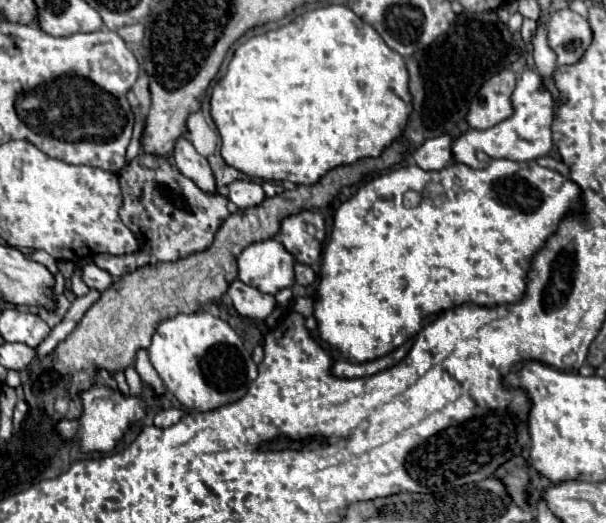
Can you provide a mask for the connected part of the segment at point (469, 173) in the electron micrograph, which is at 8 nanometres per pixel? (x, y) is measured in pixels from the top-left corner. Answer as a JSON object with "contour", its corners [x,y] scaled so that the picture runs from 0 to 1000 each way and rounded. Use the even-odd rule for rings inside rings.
{"contour":[[[810,306],[804,321],[797,325],[784,325],[771,314],[761,310],[744,310],[738,321],[731,325],[698,325],[688,314],[682,317],[665,317],[635,333],[625,333],[619,340],[612,340],[606,352],[599,352],[599,359],[589,363],[586,375],[579,375],[573,386],[566,386],[550,417],[550,440],[543,459],[533,470],[533,489],[530,489],[530,516],[526,516],[526,547],[520,554],[520,581],[517,581],[517,604],[523,612],[523,635],[526,646],[536,650],[550,669],[556,669],[566,685],[573,685],[583,696],[599,696],[619,685],[629,685],[635,677],[645,677],[655,662],[662,662],[672,646],[685,642],[701,620],[708,620],[711,604],[721,604],[741,589],[761,585],[767,577],[784,577],[794,585],[820,585],[820,581],[840,581],[840,577],[853,577],[863,558],[866,558],[866,539],[870,539],[870,516],[876,505],[876,493],[883,482],[889,482],[899,467],[899,459],[919,440],[922,421],[942,405],[942,402],[955,402],[959,394],[959,363],[949,348],[942,348],[939,340],[926,337],[916,325],[896,321],[886,310],[873,314],[873,310],[850,310],[850,306]],[[672,363],[688,363],[698,382],[695,390],[678,402],[665,394],[665,371]]]}

